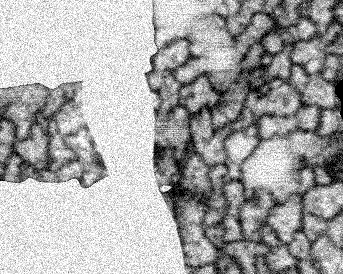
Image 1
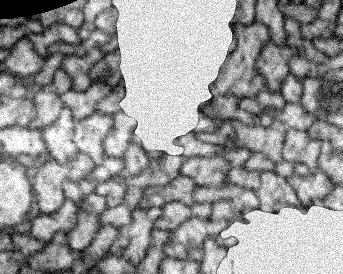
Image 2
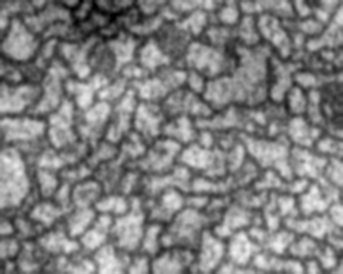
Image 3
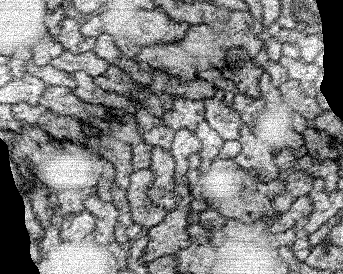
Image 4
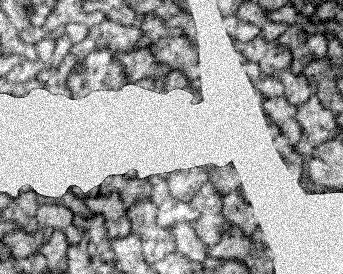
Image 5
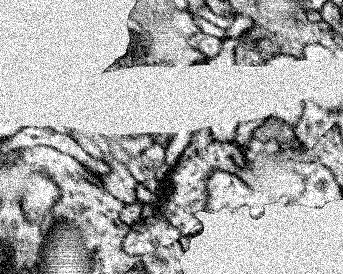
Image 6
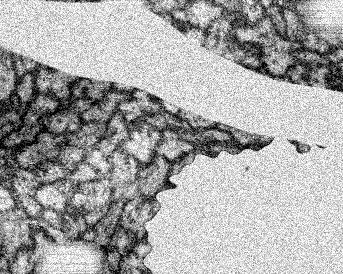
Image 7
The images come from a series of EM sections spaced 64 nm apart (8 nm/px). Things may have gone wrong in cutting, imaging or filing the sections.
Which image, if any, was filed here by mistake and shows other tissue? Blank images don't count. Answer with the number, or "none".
6

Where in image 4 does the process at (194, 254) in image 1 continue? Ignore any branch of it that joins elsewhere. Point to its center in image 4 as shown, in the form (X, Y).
(168, 236)

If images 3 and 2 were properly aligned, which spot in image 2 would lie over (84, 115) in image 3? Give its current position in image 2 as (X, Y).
(85, 126)

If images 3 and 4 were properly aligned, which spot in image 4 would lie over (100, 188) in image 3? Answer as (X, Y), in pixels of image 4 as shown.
(100, 73)

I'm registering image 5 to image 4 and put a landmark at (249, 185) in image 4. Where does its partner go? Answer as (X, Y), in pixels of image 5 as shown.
(103, 81)

